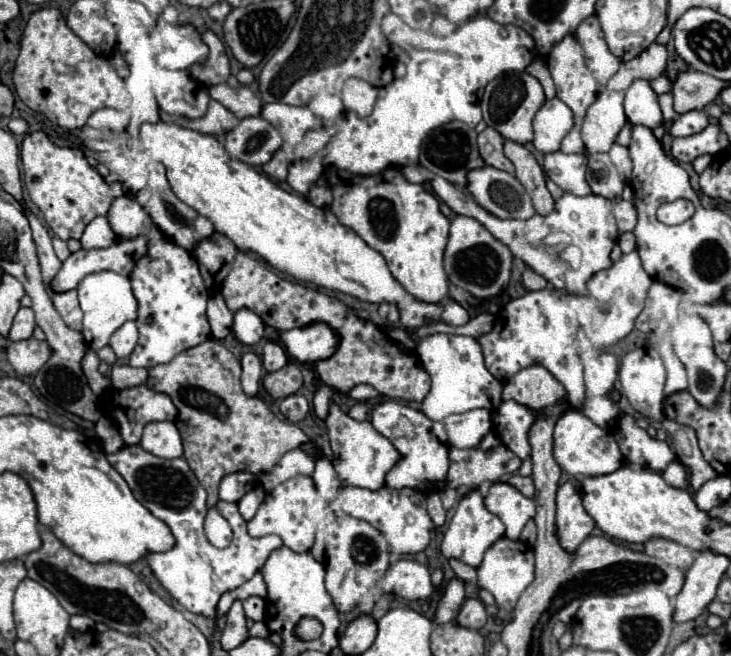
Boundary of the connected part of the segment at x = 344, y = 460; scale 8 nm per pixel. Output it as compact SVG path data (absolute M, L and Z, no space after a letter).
M330 402L330 410L326 416L326 428L332 444L332 464L344 486L360 486L368 490L380 490L384 486L386 472L396 464L398 450L386 440L382 434L374 430L374 426L366 422L356 422L348 414L344 414L334 402Z

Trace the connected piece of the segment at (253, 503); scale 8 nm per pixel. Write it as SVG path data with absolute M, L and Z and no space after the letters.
M254 488L238 502L238 508L240 508L240 514L242 514L244 520L252 520L254 518L262 498L264 498L264 490L262 488Z

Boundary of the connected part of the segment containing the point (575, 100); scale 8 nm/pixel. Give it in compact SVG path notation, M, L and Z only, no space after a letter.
M568 34L566 38L562 38L560 42L556 42L552 46L552 50L546 54L546 64L548 64L548 70L554 78L554 84L556 84L556 96L572 110L574 114L574 128L566 134L566 138L562 140L562 152L570 154L570 152L586 152L582 140L580 140L580 128L582 128L582 120L586 116L586 110L588 106L596 100L596 94L598 94L598 80L592 76L592 72L586 68L584 64L584 56L582 56L582 48L578 44L578 40L574 40L572 34Z

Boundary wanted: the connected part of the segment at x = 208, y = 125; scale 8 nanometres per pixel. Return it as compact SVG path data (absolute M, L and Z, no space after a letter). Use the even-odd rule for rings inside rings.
M214 100L210 102L208 112L202 118L186 118L186 116L176 118L176 124L184 128L192 128L202 134L212 134L212 136L222 136L230 132L238 122L240 120L228 108L224 108L220 102L214 102Z

